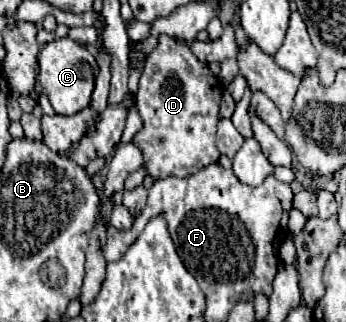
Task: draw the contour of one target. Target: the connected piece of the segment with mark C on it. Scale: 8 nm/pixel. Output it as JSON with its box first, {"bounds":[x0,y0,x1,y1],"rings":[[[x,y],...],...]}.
{"bounds":[37,38,95,116],"rings":[[[71,38],[53,40],[45,44],[43,50],[39,52],[39,76],[37,78],[57,114],[71,116],[89,106],[91,92],[95,88],[95,76],[93,76],[93,68],[89,60],[93,60],[93,56],[87,52],[87,48],[77,44]]]}

